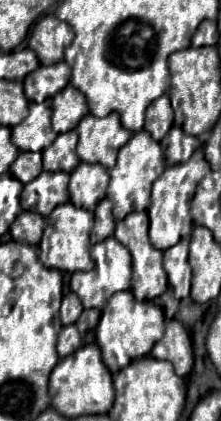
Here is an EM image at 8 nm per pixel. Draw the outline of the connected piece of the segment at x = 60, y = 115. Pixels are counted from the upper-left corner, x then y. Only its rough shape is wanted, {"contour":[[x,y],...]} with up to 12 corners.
{"contour":[[72,85],[52,101],[56,133],[72,131],[88,113],[86,97]]}

